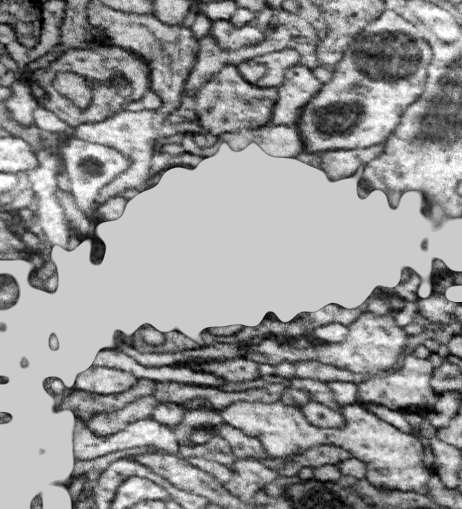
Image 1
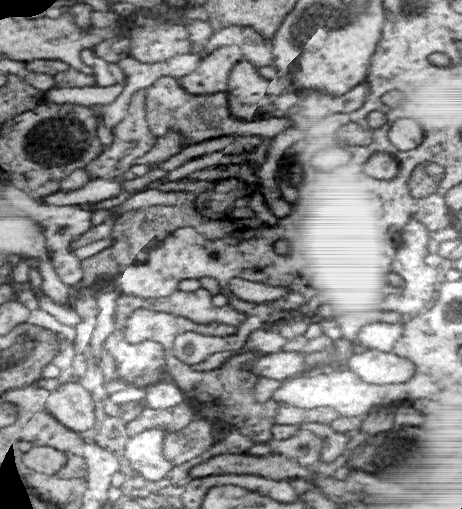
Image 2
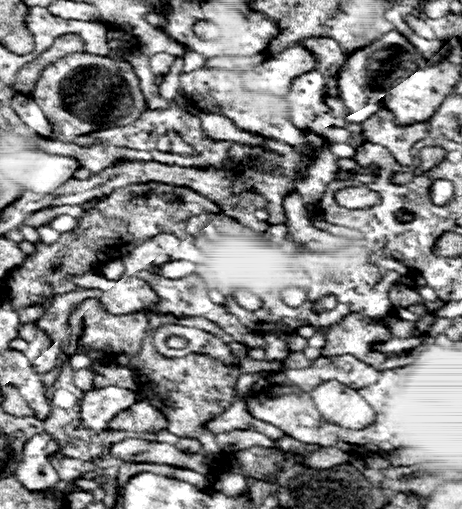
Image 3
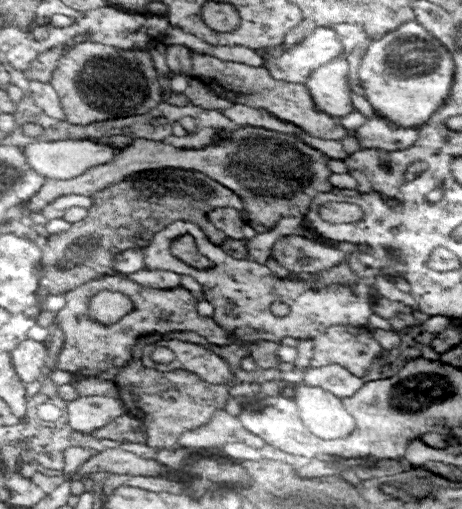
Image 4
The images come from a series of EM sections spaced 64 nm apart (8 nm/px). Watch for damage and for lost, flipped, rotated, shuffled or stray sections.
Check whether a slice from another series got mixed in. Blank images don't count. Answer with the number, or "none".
none

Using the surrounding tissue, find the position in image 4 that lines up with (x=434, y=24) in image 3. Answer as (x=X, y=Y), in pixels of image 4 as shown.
(x=450, y=13)

